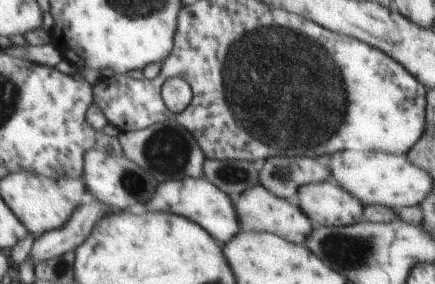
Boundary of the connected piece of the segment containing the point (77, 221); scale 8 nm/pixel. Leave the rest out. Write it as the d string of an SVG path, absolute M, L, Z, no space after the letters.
M97 201L88 203L88 206L79 207L64 227L45 232L32 242L27 255L32 261L32 267L73 252L76 247L80 246L80 243L84 242L92 229L103 220L104 215L112 211L117 210Z

